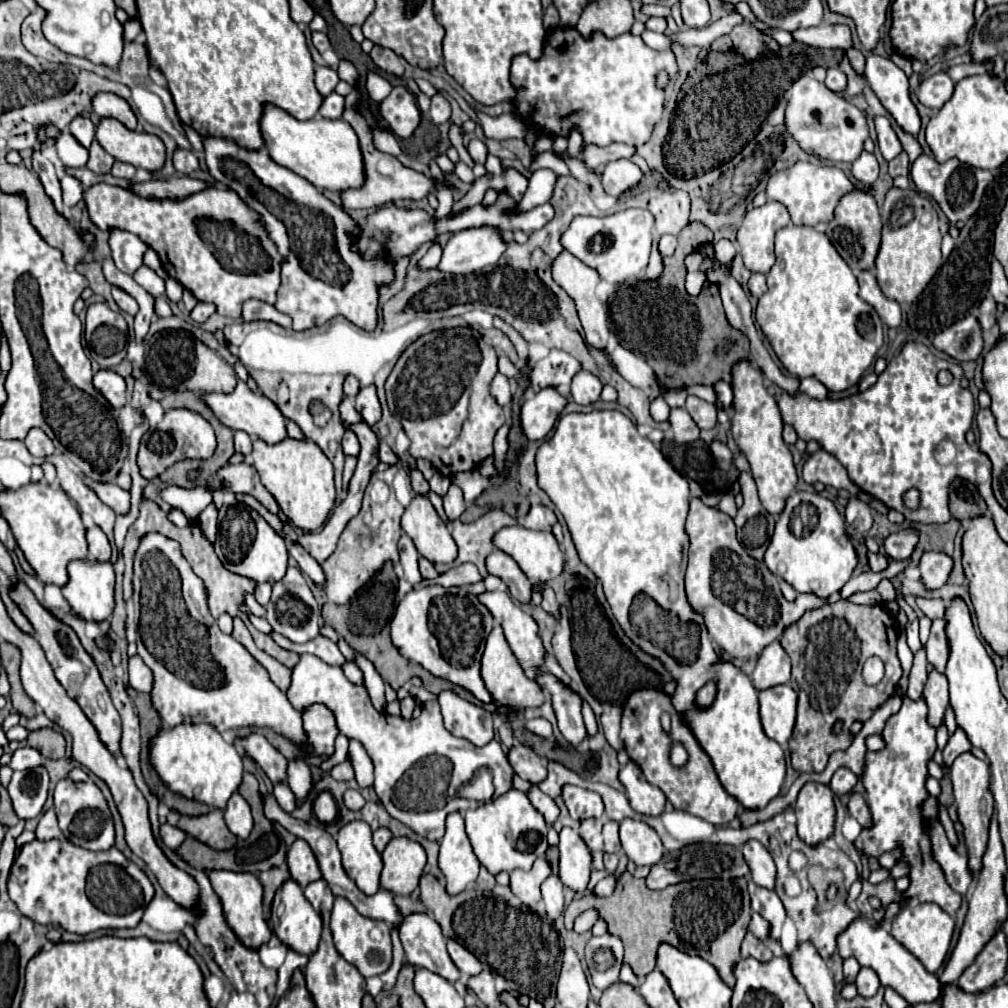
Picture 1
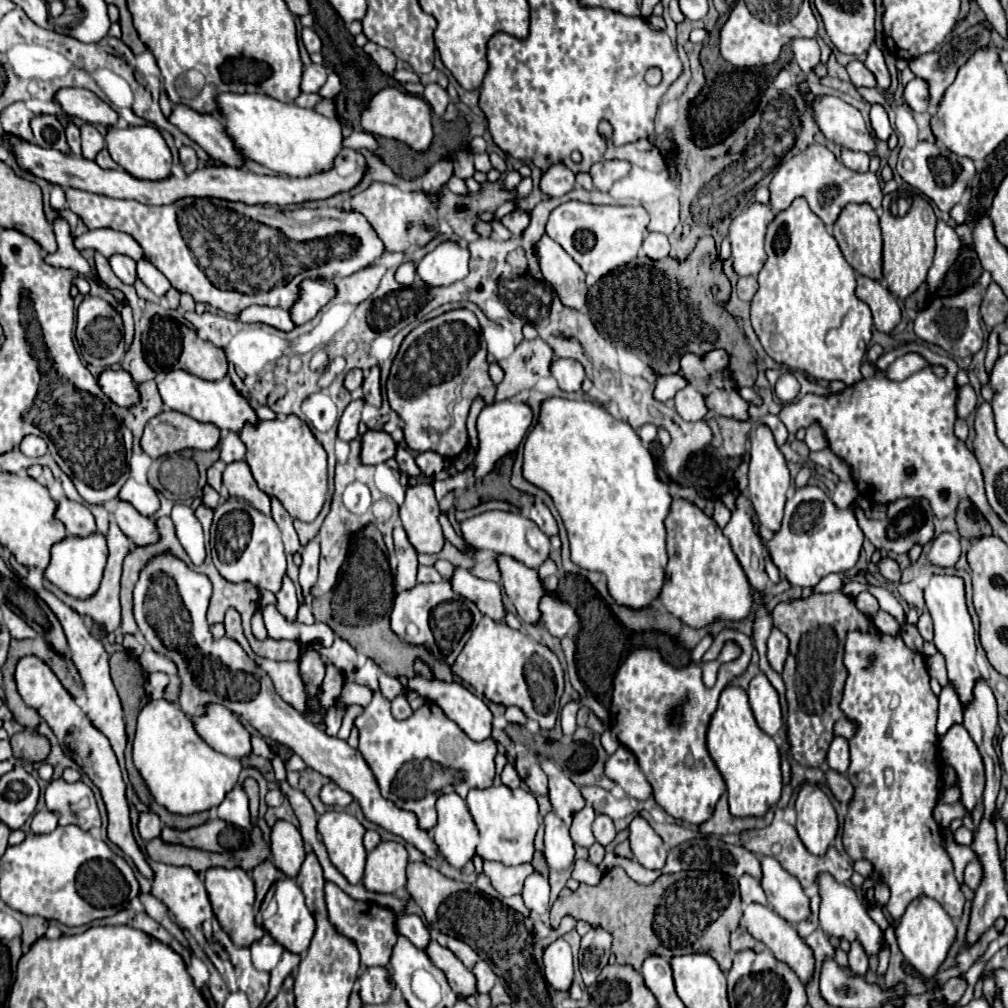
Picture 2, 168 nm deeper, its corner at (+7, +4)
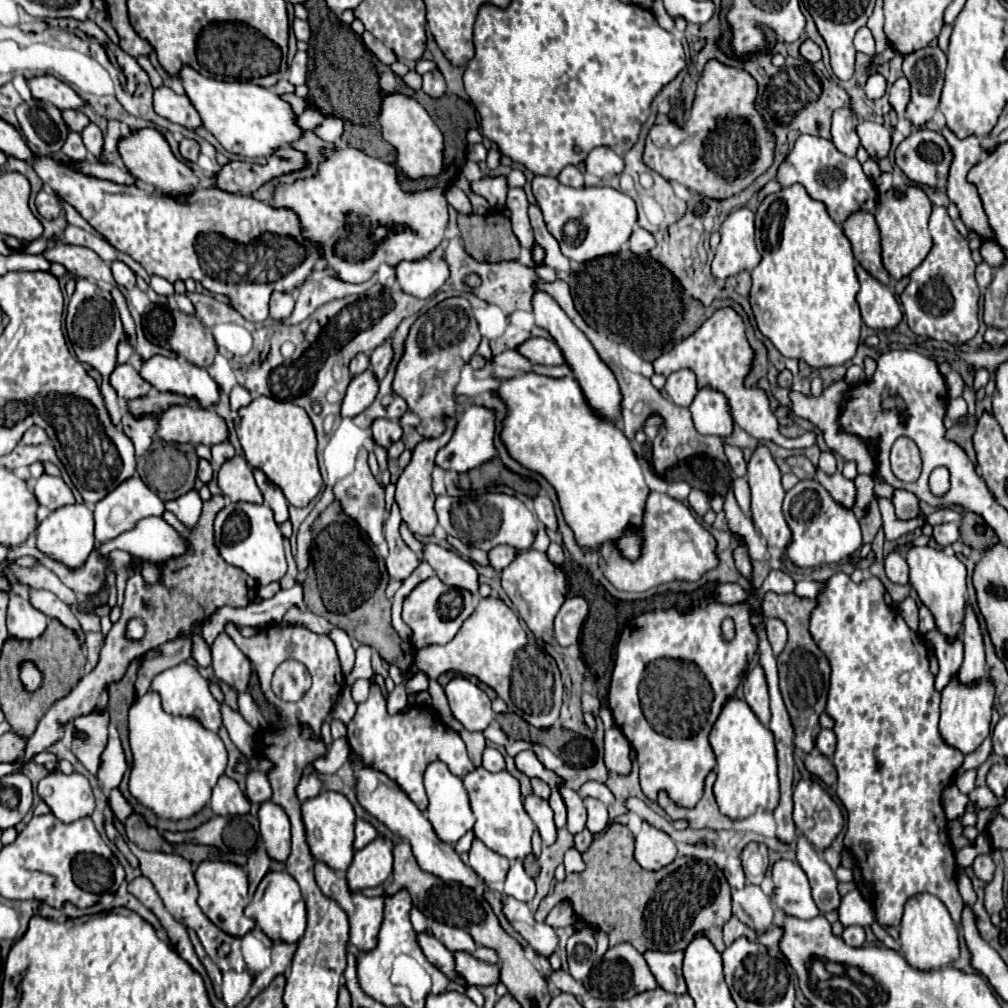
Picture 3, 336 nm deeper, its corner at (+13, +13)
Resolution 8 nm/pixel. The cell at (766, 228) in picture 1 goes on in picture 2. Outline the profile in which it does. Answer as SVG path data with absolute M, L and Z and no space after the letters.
M754 203L730 223L728 239L732 243L732 269L736 275L758 275L766 261L764 235L774 213L768 205Z

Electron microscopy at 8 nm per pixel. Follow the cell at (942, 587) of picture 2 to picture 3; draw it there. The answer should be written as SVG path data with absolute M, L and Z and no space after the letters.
M932 546L912 548L906 554L910 566L910 584L918 592L918 598L926 608L930 608L936 630L942 632L948 640L958 640L962 632L962 612L966 610L966 568L964 564L948 552L942 552Z

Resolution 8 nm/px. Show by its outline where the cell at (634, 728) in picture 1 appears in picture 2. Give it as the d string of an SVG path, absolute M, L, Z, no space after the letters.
M722 629L714 637L710 649L702 655L702 661L714 661L728 639L734 639L742 647L742 655L720 667L714 687L702 683L700 665L690 661L686 667L676 669L662 659L658 649L650 647L634 649L614 679L610 707L610 727L614 735L636 755L642 773L652 785L656 803L674 819L684 819L692 825L708 821L716 801L726 791L724 779L706 749L706 731L718 707L720 693L748 669L754 651L748 635L738 629Z

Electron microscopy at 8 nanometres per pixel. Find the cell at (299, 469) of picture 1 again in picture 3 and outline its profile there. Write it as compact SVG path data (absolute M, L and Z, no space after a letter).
M258 396L252 400L252 404L238 410L238 418L234 420L234 426L238 432L238 440L240 440L240 446L244 450L246 462L252 468L262 470L284 492L286 500L292 506L304 508L310 504L312 498L316 498L316 494L322 488L322 474L320 474L318 458L316 458L316 432L314 432L314 426L312 426L304 408L300 408L292 402L280 402L274 398Z

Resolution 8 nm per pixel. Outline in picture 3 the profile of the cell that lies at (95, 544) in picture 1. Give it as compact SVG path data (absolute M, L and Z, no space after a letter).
M42 474L34 486L34 494L38 498L38 502L42 506L46 506L50 512L66 506L66 504L74 504L74 494L72 490L66 486L66 482L62 478L56 476L48 476Z

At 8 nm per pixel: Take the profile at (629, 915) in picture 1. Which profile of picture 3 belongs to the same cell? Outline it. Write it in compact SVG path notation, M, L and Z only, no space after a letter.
M610 824L606 832L598 836L592 842L592 846L582 854L582 858L586 862L586 870L578 874L568 874L562 884L556 884L554 892L548 894L536 910L538 922L544 922L548 912L558 902L568 900L574 906L576 918L582 918L586 924L608 934L610 946L628 942L638 952L646 950L674 952L674 950L684 950L694 936L704 934L718 952L724 952L726 946L722 942L722 926L730 920L732 898L730 898L730 884L714 862L704 862L694 856L676 856L674 864L668 864L666 868L654 872L644 870L634 858L634 836L622 824Z

